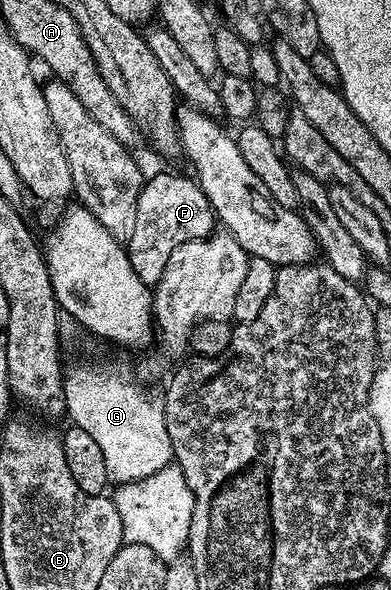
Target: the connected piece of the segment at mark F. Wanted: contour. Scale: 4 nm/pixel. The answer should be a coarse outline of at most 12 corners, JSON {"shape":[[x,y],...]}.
{"shape":[[155,174],[137,196],[129,264],[154,288],[173,248],[207,238],[194,177]]}

